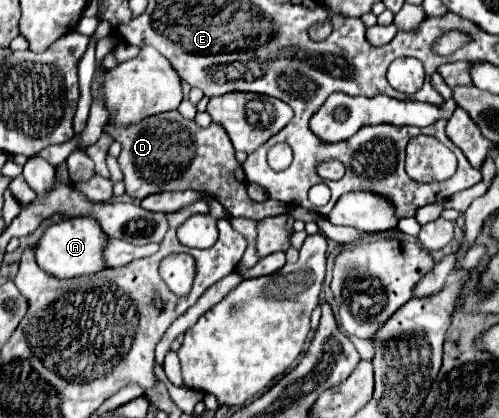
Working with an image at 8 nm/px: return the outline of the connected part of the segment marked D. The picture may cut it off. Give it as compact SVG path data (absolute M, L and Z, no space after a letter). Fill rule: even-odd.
M166 111L132 125L106 125L104 131L122 145L118 163L124 173L126 193L132 199L144 199L162 191L194 189L214 193L230 217L262 221L288 213L288 205L280 201L266 199L264 203L256 203L248 197L242 165L236 161L232 141L220 123L210 123L208 129L202 129L196 121L182 117L178 111Z

